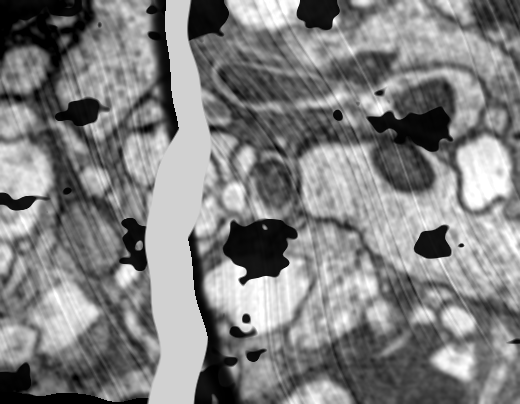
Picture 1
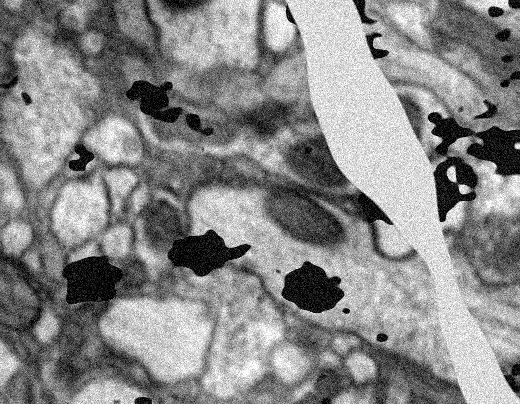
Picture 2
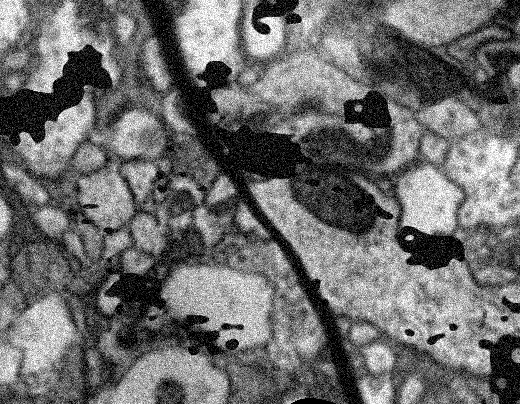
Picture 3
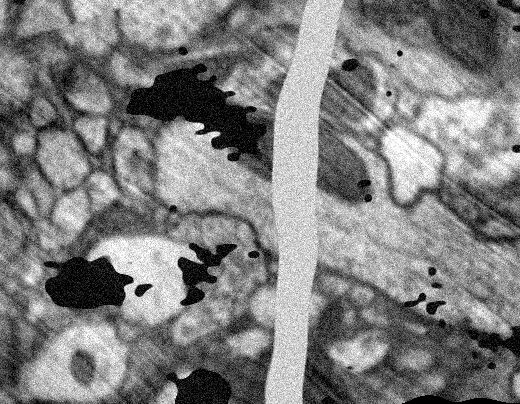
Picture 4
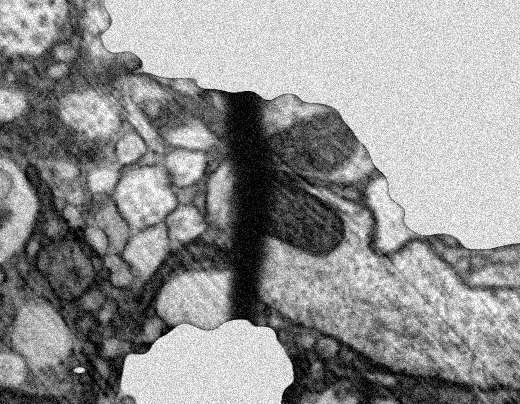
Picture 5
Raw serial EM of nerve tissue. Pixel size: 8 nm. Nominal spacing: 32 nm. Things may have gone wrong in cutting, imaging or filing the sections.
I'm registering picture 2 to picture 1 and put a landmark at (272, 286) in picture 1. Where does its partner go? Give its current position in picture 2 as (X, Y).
(171, 331)

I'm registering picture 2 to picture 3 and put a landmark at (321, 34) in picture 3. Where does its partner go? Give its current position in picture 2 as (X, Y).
(385, 2)

